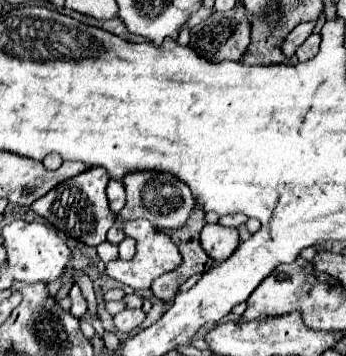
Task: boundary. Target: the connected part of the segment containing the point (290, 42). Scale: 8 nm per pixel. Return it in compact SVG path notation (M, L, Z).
M307 21L307 23L297 25L297 27L289 33L289 37L285 39L285 45L281 47L281 49L285 49L285 55L291 57L291 55L295 53L295 49L313 33L313 29L315 29L315 21Z

